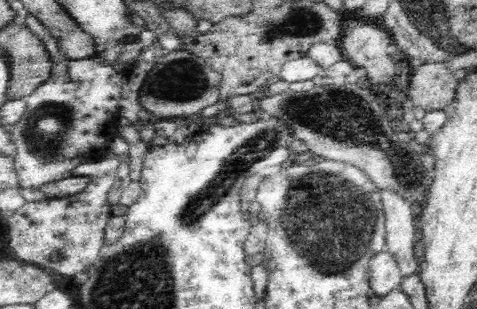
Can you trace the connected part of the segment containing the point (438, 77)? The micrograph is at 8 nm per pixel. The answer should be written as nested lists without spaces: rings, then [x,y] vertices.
[[[423,63],[411,72],[411,104],[425,111],[444,110],[455,100],[458,81],[445,63]]]

